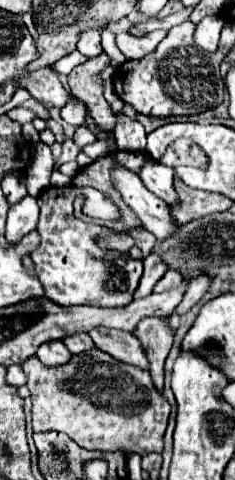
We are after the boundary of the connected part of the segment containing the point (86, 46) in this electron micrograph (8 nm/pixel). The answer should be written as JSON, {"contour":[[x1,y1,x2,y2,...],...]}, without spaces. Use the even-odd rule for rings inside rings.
{"contour":[[87,31,87,33,83,33,83,35,79,37,77,49,79,49,85,57,89,57,89,59,101,55,101,53,103,53,103,47,101,47,101,31]]}

